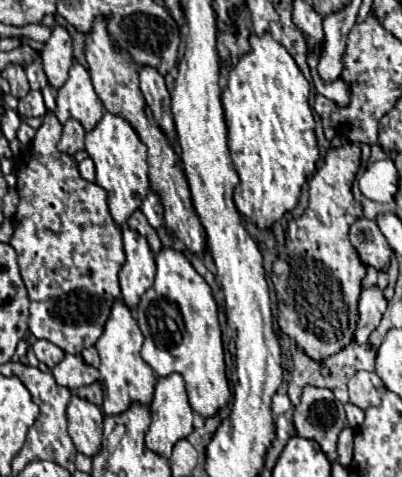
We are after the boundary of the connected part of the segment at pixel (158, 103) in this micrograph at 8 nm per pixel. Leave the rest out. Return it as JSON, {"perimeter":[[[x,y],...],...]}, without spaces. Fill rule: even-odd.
{"perimeter":[[[140,67],[140,89],[148,107],[154,111],[154,121],[158,127],[168,131],[168,141],[172,143],[176,137],[174,119],[170,111],[170,93],[164,85],[164,77],[154,71],[154,67]]]}

